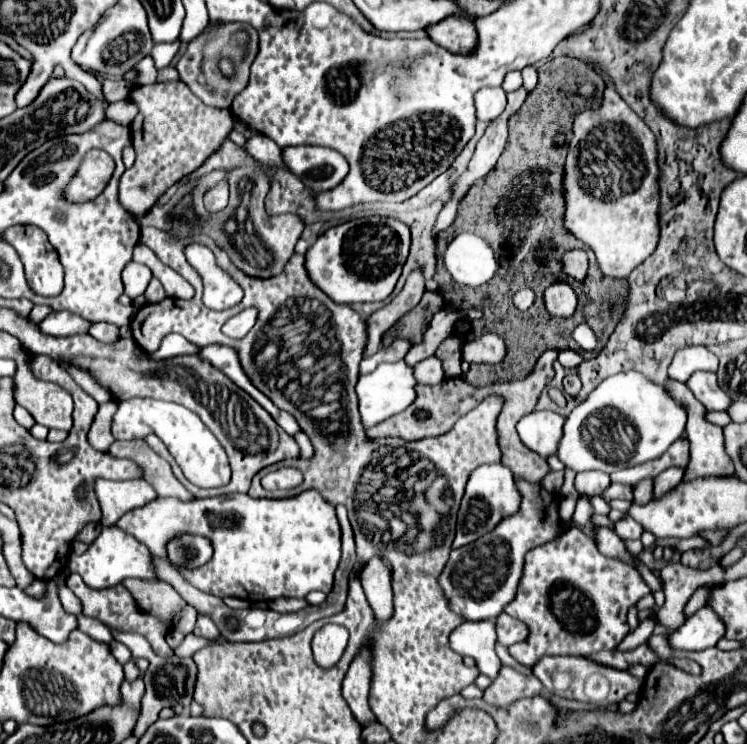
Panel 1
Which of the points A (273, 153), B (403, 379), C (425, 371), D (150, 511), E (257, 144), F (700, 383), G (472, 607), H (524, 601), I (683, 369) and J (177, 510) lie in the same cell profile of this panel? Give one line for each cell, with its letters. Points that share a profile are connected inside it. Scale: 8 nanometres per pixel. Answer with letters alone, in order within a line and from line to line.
A E
B
C
D J
F
G
H
I

